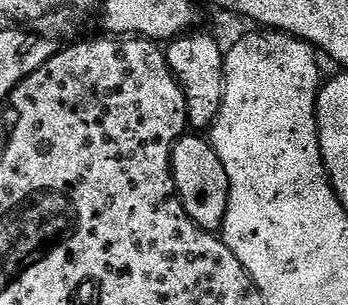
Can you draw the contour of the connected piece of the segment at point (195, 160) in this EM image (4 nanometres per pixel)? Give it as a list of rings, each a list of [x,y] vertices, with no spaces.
[[[198,133],[183,135],[174,144],[172,170],[178,196],[188,217],[192,217],[192,221],[196,221],[196,225],[200,229],[211,233],[221,232],[228,213],[230,182],[228,173],[224,173],[224,165],[220,161],[220,157],[216,157],[216,149],[210,144],[209,138]]]

